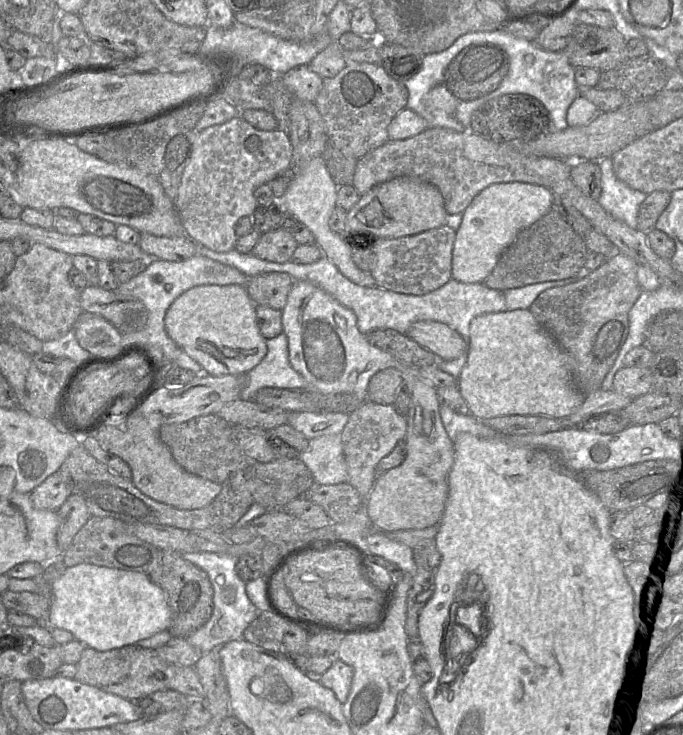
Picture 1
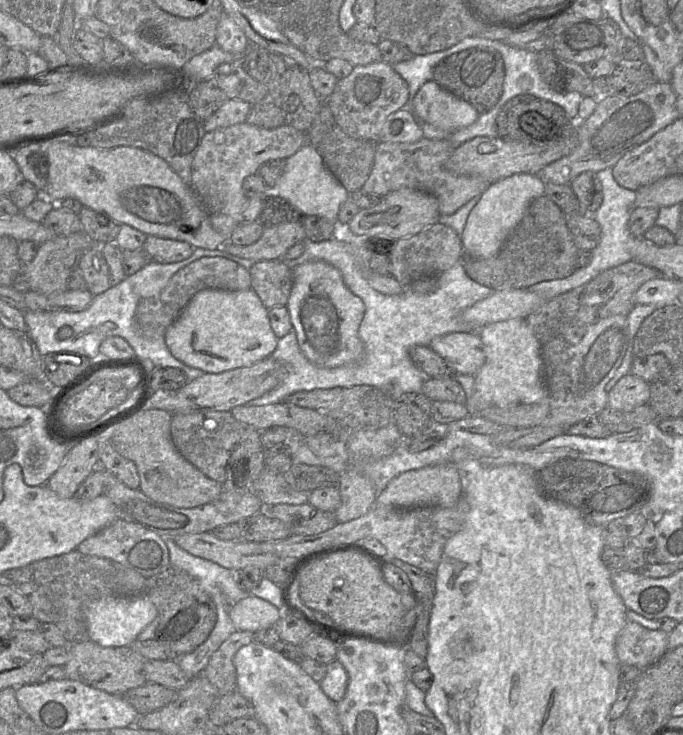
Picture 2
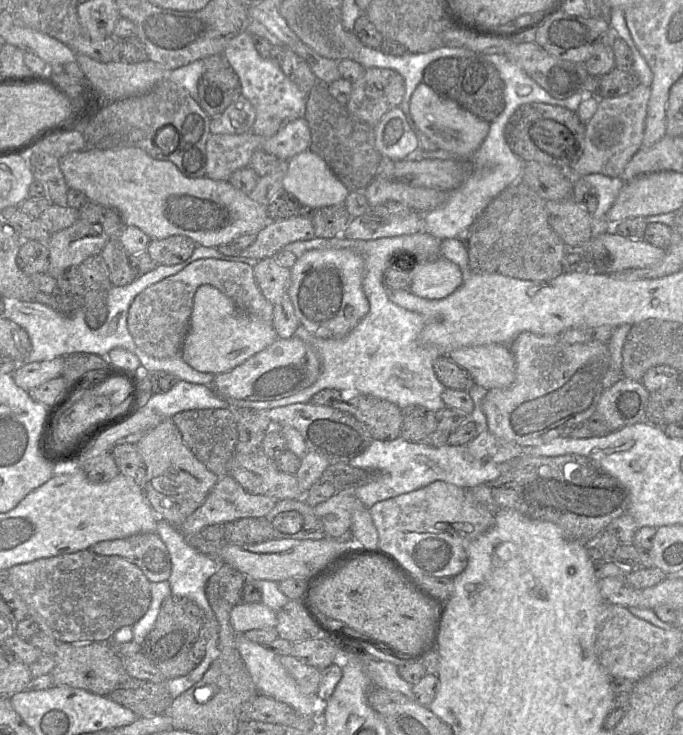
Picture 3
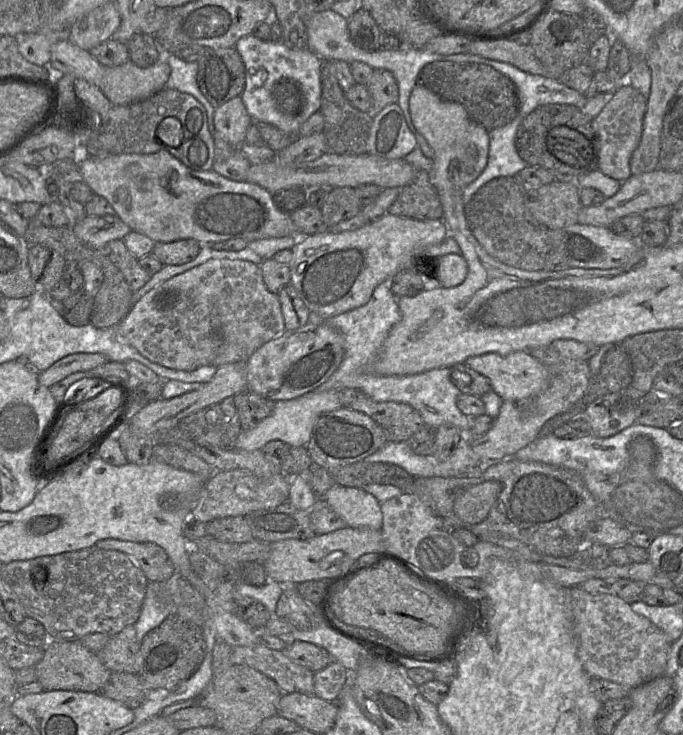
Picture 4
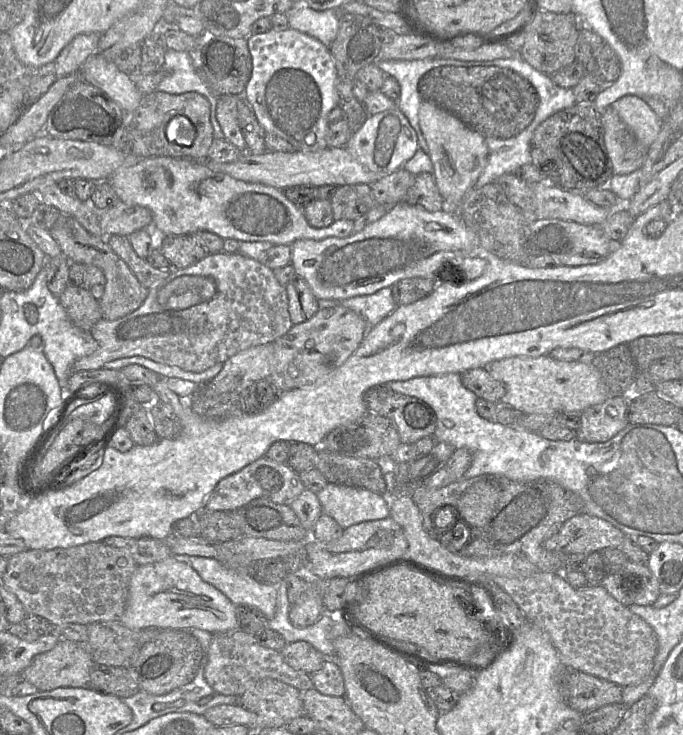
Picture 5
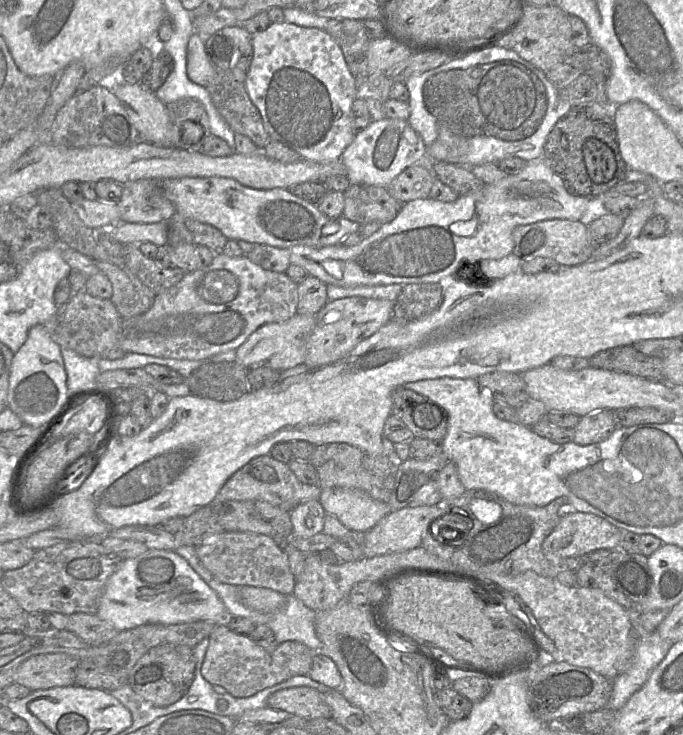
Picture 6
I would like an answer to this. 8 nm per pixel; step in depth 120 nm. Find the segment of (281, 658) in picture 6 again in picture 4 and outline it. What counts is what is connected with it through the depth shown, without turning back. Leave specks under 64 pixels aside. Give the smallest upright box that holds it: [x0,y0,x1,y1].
[282,640,332,673]

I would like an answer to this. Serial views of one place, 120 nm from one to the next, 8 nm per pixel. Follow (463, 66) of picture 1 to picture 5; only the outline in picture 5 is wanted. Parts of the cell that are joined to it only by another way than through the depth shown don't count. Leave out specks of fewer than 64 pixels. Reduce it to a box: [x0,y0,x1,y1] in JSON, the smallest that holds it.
[418,66,542,139]

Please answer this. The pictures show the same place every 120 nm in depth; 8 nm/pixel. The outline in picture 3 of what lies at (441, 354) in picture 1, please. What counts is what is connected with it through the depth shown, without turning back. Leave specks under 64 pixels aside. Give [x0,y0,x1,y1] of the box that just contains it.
[447,344,515,390]

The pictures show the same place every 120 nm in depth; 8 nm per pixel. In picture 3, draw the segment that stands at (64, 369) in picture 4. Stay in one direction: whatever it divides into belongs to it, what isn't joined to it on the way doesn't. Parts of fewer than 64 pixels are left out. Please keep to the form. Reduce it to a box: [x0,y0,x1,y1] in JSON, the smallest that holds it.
[11,358,64,391]

